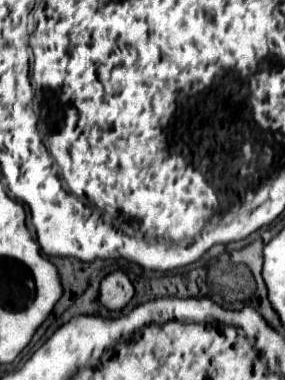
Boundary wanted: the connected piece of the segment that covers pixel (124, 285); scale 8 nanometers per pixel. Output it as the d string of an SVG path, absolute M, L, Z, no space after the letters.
M112 271L100 283L100 301L108 309L122 309L134 295L134 287L124 271Z

